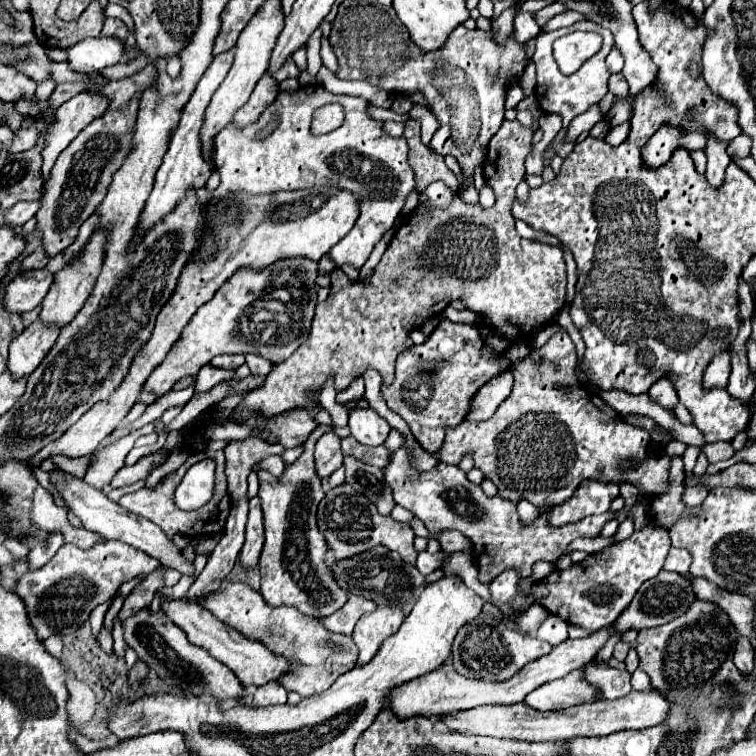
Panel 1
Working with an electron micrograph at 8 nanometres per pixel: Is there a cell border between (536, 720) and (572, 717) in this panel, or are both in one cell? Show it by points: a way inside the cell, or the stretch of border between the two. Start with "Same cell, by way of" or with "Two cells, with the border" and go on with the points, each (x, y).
Same cell, by way of (554, 724)

